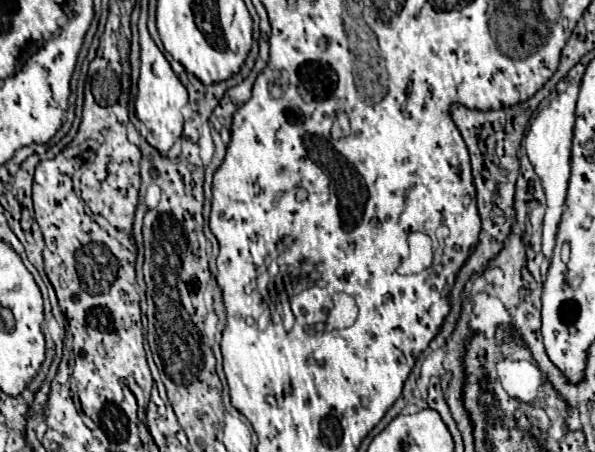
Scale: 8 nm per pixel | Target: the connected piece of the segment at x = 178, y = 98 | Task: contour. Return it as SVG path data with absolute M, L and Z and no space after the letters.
M142 16L138 22L138 30L140 30L140 78L138 78L138 96L136 96L136 104L134 104L134 112L136 118L148 128L148 136L146 140L160 150L162 154L166 154L172 144L180 138L182 134L182 108L188 102L188 92L184 88L184 84L176 78L172 66L168 64L168 60L164 58L164 54L158 50L156 42L150 38L148 28L146 28L146 18Z

